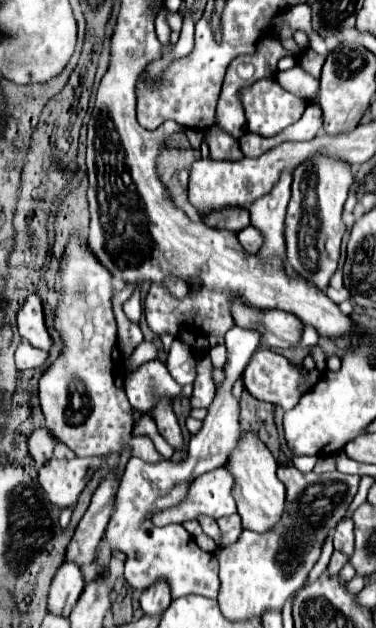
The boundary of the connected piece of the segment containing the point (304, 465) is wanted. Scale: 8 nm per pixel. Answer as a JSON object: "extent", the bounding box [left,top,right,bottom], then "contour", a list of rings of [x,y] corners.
{"extent":[293,455,317,473],"contour":[[[301,455],[301,457],[293,457],[295,459],[295,467],[299,469],[299,471],[303,471],[303,473],[309,473],[313,467],[315,467],[315,463],[317,463],[317,455]]]}

